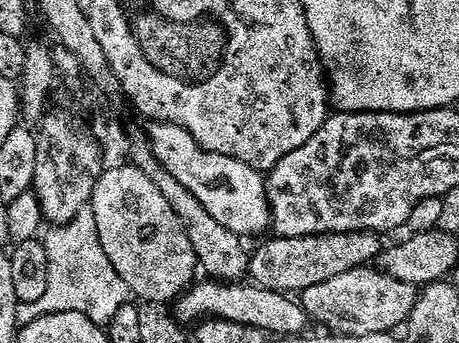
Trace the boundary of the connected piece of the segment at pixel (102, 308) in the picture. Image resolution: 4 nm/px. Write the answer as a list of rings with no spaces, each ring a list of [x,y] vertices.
[[[84,210],[71,223],[50,229],[44,244],[47,285],[40,295],[41,314],[80,313],[93,323],[110,324],[120,307],[131,298],[130,286],[122,280],[120,273],[116,273],[112,261],[108,261],[96,233],[96,219],[92,212]]]

